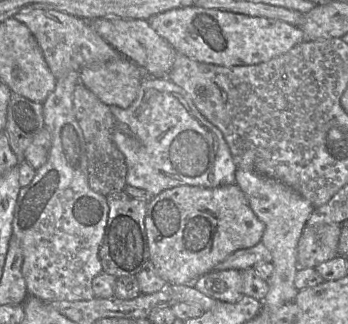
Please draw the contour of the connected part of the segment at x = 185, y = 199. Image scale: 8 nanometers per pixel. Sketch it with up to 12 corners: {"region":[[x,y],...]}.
{"region":[[235,183],[147,203],[149,262],[192,285],[265,225]]}

